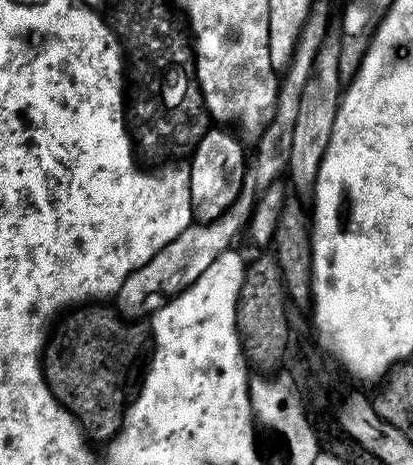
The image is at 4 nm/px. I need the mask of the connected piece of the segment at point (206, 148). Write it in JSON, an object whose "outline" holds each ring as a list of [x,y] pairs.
{"outline":[[[220,127],[209,128],[191,154],[193,155],[192,161],[190,160],[192,215],[200,223],[216,221],[222,215],[226,215],[226,211],[230,211],[230,207],[244,190],[246,161],[244,165],[244,149],[240,146],[241,138],[235,132],[223,133],[222,130],[224,129]]]}

